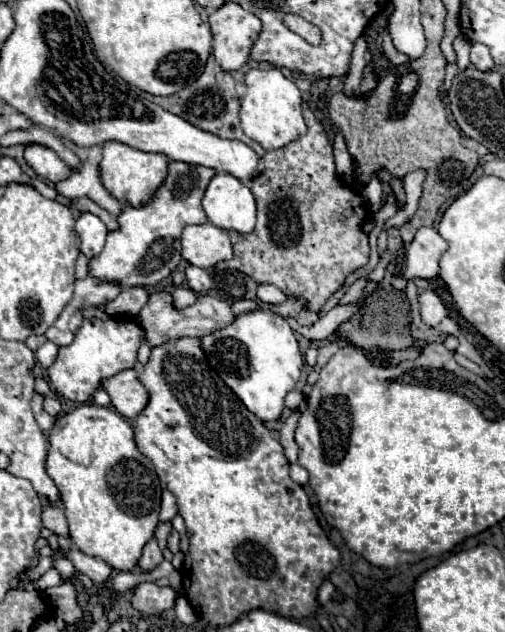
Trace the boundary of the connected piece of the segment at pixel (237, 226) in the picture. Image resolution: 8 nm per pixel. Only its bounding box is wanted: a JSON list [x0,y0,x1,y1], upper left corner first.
[202,172,256,234]

